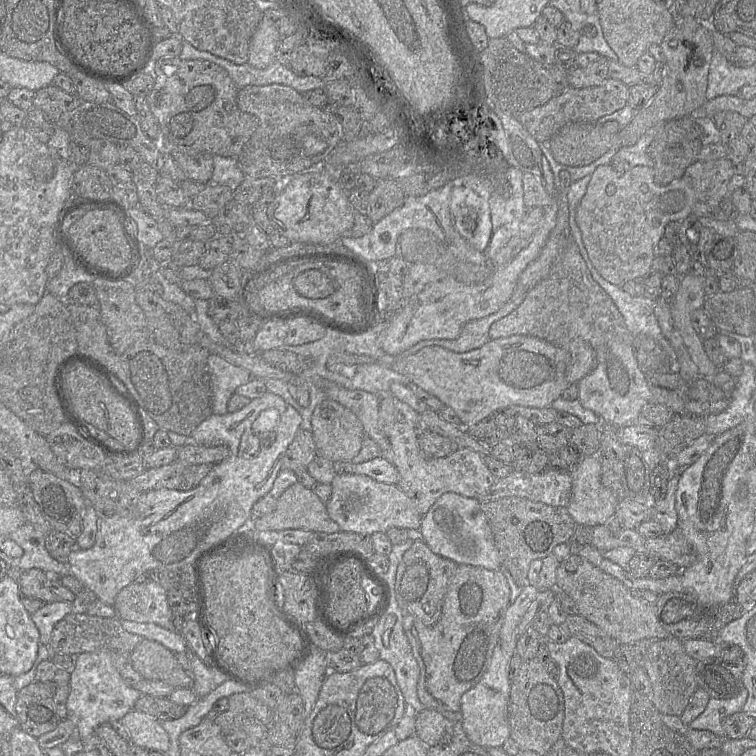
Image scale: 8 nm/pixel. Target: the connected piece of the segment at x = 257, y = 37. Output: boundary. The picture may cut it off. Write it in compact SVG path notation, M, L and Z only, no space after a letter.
M262 18L249 45L248 64L257 69L264 69L275 62L275 54L281 35L272 19Z

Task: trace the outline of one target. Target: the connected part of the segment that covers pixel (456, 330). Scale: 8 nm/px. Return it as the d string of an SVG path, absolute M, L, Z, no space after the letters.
M556 205L528 208L517 233L490 261L491 276L480 284L461 283L431 264L410 264L408 273L403 278L403 308L399 314L384 324L381 332L383 351L391 356L399 356L423 340L455 339L467 322L498 311L512 296L521 273L540 254L556 226L556 221Z

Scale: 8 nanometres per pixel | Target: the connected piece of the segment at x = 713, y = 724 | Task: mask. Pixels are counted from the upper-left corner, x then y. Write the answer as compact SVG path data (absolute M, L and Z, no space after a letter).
M743 688L734 698L716 699L711 697L705 710L689 724L689 727L697 730L709 730L715 735L727 739L723 721L732 714L742 712L747 697L746 688Z

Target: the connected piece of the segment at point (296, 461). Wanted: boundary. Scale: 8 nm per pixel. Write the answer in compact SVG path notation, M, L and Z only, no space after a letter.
M300 428L286 451L283 468L292 471L305 470L316 456L316 445L312 431Z

